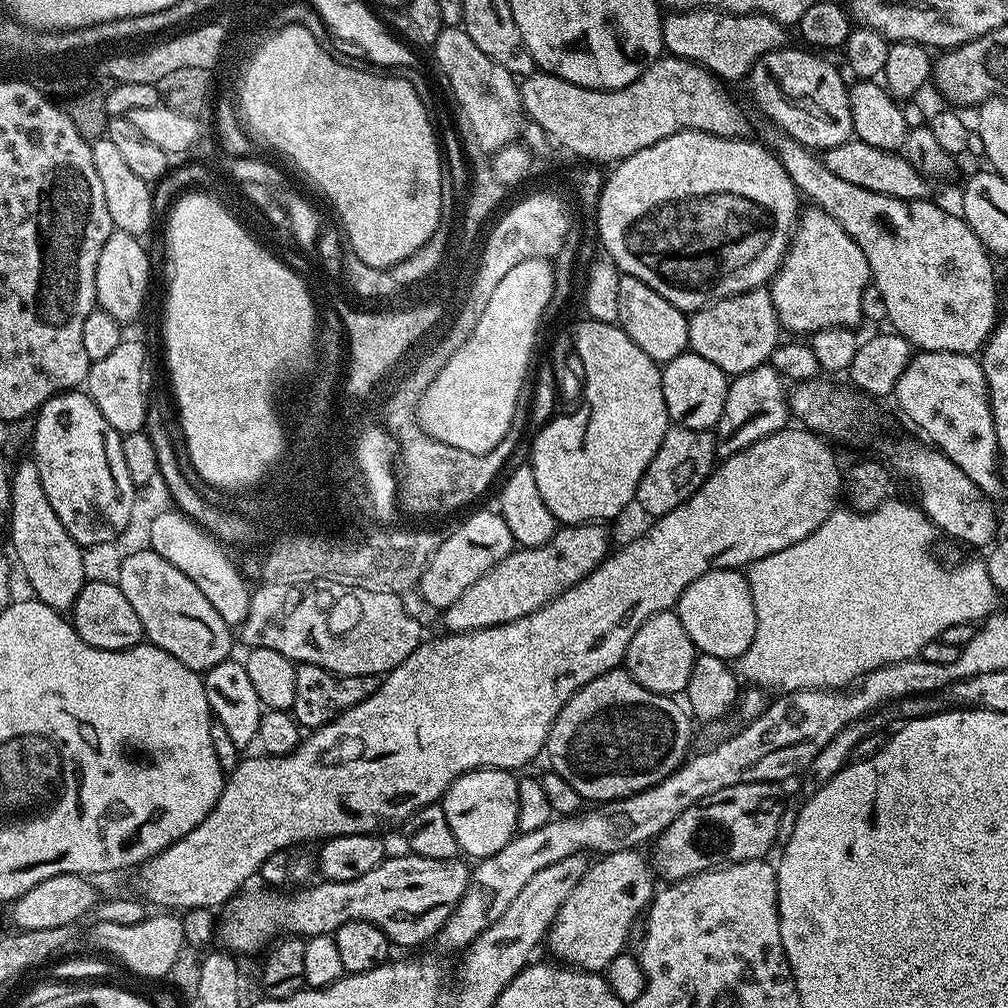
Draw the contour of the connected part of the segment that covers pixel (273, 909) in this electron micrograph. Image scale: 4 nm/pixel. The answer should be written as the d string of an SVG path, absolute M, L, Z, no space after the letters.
M389 855L374 870L362 874L362 878L354 878L354 882L324 880L293 896L284 892L288 890L241 891L219 913L218 940L233 954L256 952L259 948L267 949L285 934L296 938L330 936L346 926L346 922L361 920L378 926L395 947L397 944L400 948L416 948L427 940L429 943L442 930L462 894L466 894L470 868L460 858L439 860L403 855Z

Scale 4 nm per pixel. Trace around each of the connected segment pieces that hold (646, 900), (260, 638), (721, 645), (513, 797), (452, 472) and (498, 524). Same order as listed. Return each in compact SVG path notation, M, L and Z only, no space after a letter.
M627 848L593 859L588 872L570 890L570 898L562 902L556 921L548 929L546 948L565 966L585 972L603 973L610 962L625 951L624 943L632 932L632 923L641 919L654 895L654 869L643 851Z
M339 579L288 586L261 583L259 587L250 598L250 614L238 625L239 643L241 640L248 644L249 649L278 650L278 654L286 654L296 664L322 666L337 676L383 677L422 643L419 622L404 609L404 600L394 593L378 593Z
M716 568L713 572L702 574L702 578L690 582L690 586L686 586L674 611L676 617L682 622L682 626L686 626L686 634L690 634L692 643L696 645L697 649L711 656L717 656L720 660L735 661L748 649L754 638L756 629L754 598L750 594L748 577L743 571L734 568Z
M476 768L462 774L449 786L442 797L442 807L465 857L498 854L518 832L518 779L502 768Z
M412 418L390 423L386 430L392 433L396 447L394 469L399 507L412 516L444 516L474 503L504 468L500 452L490 450L492 456L480 454L480 460L476 460L476 454L466 454L466 450L458 450L458 446L446 446L446 442L427 436Z
M499 511L476 512L473 516L468 516L452 533L445 535L430 558L429 564L422 574L418 593L432 608L443 610L450 607L454 602L458 602L458 597L462 595L462 590L466 586L471 586L473 582L478 582L486 570L490 570L502 558L506 558L514 551L514 541L510 534L510 526L501 518Z

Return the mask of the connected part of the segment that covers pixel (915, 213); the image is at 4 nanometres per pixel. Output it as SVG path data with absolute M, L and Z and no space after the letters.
M773 127L772 133L769 134L767 145L775 152L776 156L782 162L782 166L786 170L786 174L790 174L790 178L794 182L796 191L801 197L808 196L815 207L822 209L826 214L830 214L830 218L834 218L834 222L838 222L838 226L842 226L842 230L846 230L846 234L850 234L850 238L854 238L854 242L858 242L858 246L862 246L862 254L866 254L866 262L872 271L872 280L878 286L878 290L882 290L882 298L886 301L886 314L888 315L887 323L891 325L894 332L911 344L913 349L922 352L967 352L976 354L984 347L984 343L988 341L992 334L993 328L998 323L998 315L996 316L996 272L992 269L994 263L993 257L990 255L984 243L974 234L974 230L970 230L970 226L955 211L947 212L944 208L932 204L931 199L927 200L899 200L898 198L890 198L886 194L878 194L866 190L862 186L853 186L851 182L846 182L842 178L838 178L838 174L834 174L834 170L830 170L830 166L824 164L823 159L813 149L806 148L799 144L793 136L786 134L781 128Z

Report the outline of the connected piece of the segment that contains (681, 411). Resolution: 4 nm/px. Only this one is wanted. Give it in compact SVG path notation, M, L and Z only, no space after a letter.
M689 350L663 365L660 377L662 398L666 398L668 418L673 425L699 432L715 429L718 418L722 418L722 406L726 406L729 377L714 362L706 362L706 358Z

